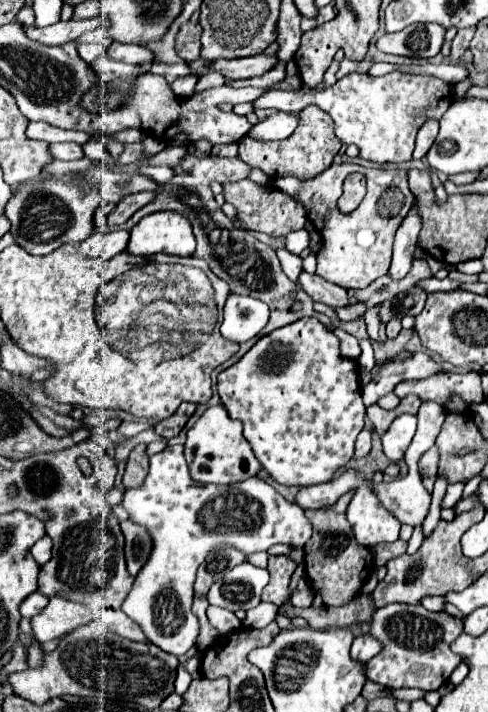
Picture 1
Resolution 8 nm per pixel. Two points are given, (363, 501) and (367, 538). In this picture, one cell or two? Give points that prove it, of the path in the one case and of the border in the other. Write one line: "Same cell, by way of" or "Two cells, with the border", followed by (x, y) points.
Same cell, by way of (367, 520)

